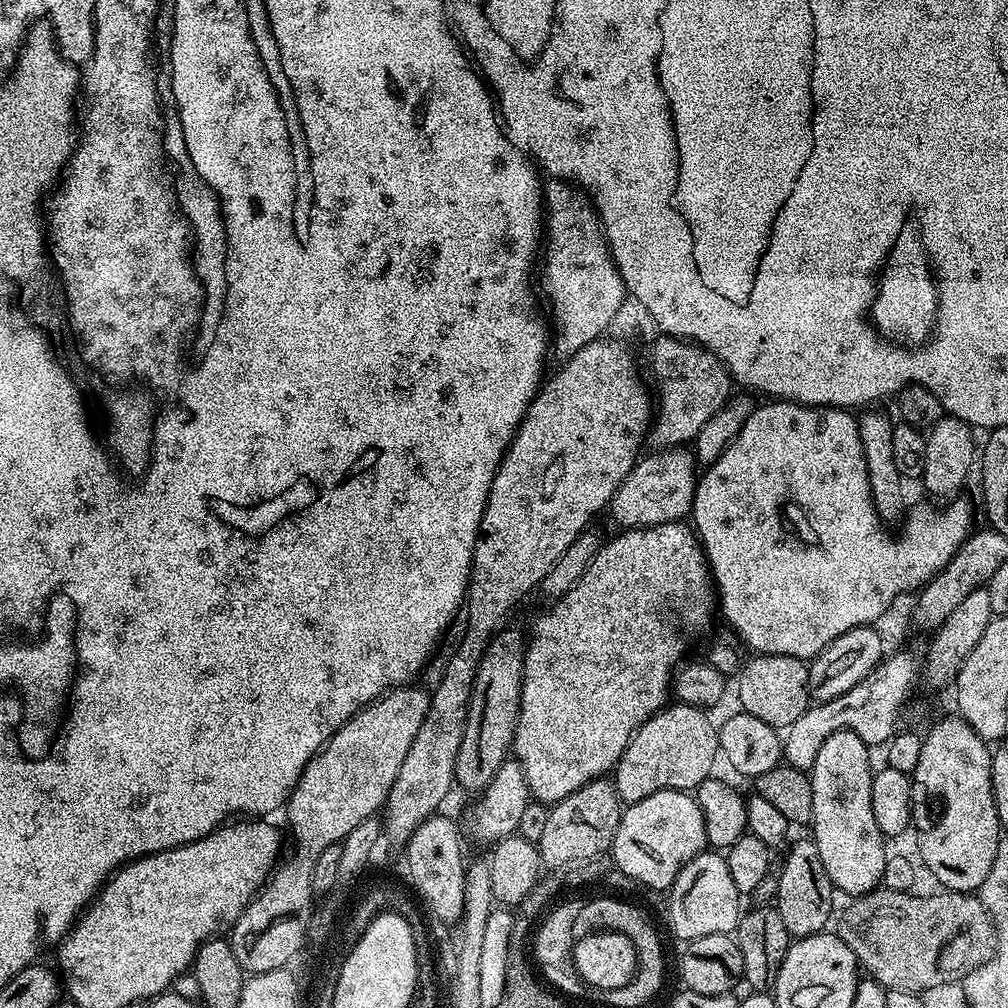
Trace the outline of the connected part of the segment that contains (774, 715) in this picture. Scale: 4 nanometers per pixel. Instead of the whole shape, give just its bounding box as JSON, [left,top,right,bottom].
[734,656,810,730]

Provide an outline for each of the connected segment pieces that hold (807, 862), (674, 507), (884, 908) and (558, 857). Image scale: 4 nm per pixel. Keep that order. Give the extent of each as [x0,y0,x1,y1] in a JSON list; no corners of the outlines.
[[774,838,834,939],[610,446,698,529],[839,886,996,994],[540,779,622,864]]

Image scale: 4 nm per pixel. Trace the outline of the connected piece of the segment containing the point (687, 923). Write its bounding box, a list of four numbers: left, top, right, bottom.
[667,850,742,942]

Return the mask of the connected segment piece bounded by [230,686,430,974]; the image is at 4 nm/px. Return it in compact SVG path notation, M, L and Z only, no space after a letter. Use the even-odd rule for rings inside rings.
M416 687L394 688L372 704L366 705L326 741L320 753L308 763L306 770L302 770L294 790L288 795L286 805L288 828L292 831L292 840L296 845L293 846L289 856L287 853L279 861L278 867L268 877L268 883L245 906L244 913L230 928L230 933L232 932L230 943L234 950L234 958L238 958L245 973L269 972L275 968L288 966L288 956L295 951L303 936L307 910L314 904L312 890L314 864L329 846L340 844L356 826L375 817L387 805L388 795L394 786L394 778L398 778L398 770L402 770L402 762L406 762L406 754L410 754L410 746L417 737L418 730L422 730L422 722L428 712L429 693Z

